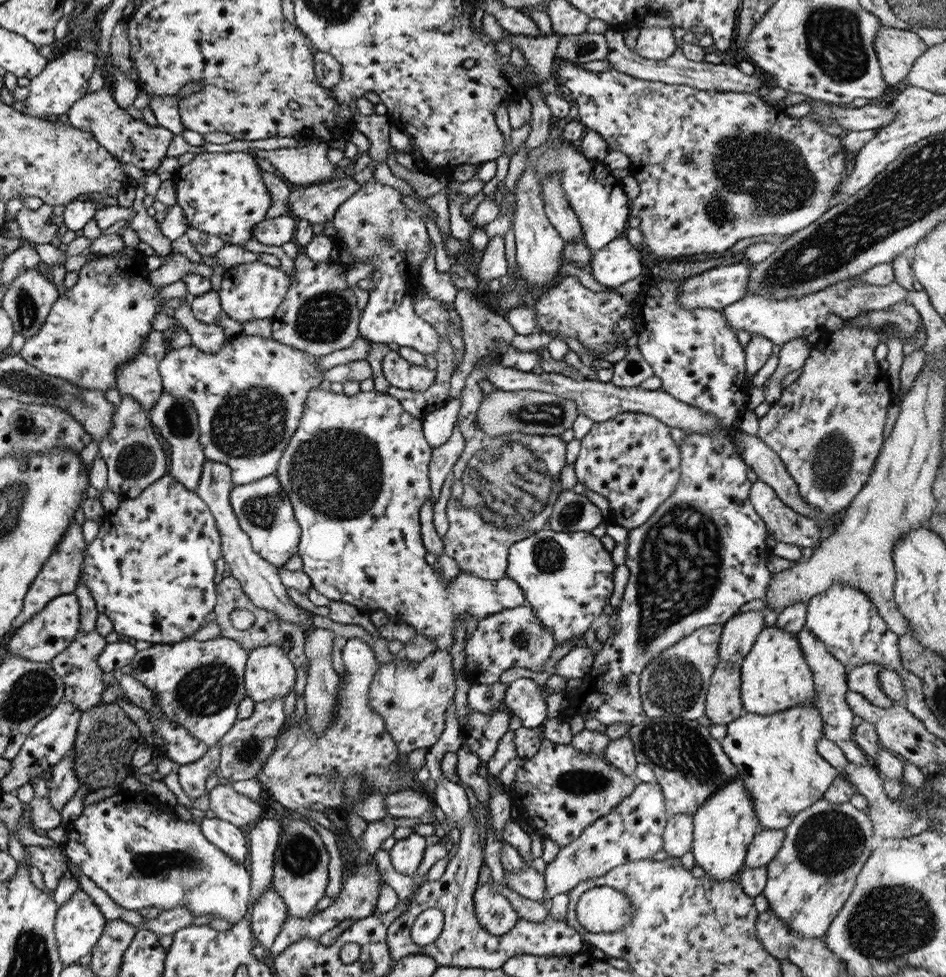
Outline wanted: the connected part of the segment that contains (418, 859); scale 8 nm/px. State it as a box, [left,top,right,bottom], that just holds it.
[389,832,429,876]

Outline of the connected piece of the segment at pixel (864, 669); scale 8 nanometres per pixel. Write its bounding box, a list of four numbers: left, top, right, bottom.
[846,663,896,708]

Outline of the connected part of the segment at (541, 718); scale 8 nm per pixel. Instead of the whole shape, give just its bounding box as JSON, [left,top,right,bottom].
[503,678,547,728]

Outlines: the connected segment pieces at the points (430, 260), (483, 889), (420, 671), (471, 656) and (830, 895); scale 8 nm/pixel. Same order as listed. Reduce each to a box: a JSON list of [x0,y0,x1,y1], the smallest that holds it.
[[418,240,458,306],[473,881,519,936],[368,649,456,756],[466,604,556,684],[762,798,873,938]]

